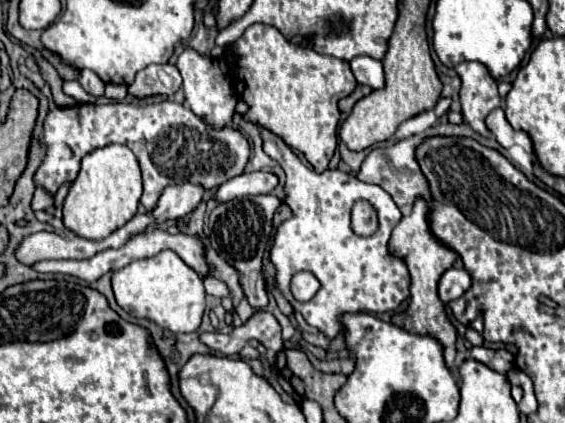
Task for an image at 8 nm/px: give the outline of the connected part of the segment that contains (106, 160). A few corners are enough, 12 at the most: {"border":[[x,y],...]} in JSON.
{"border":[[126,145],[96,149],[64,227],[104,239],[134,217],[142,177]]}

